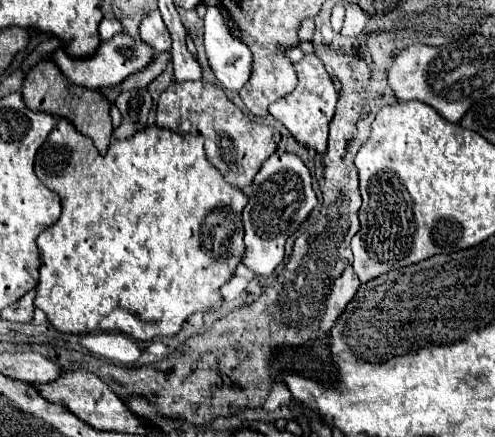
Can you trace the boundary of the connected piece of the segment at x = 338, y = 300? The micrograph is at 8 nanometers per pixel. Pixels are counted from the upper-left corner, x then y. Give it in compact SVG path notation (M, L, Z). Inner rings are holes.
M347 267L345 273L333 285L333 293L329 297L327 311L325 311L325 317L321 321L321 331L323 333L329 333L329 329L337 323L337 319L341 317L341 313L345 311L345 307L349 305L349 301L355 297L359 285L361 283L359 283L355 271L351 267Z

